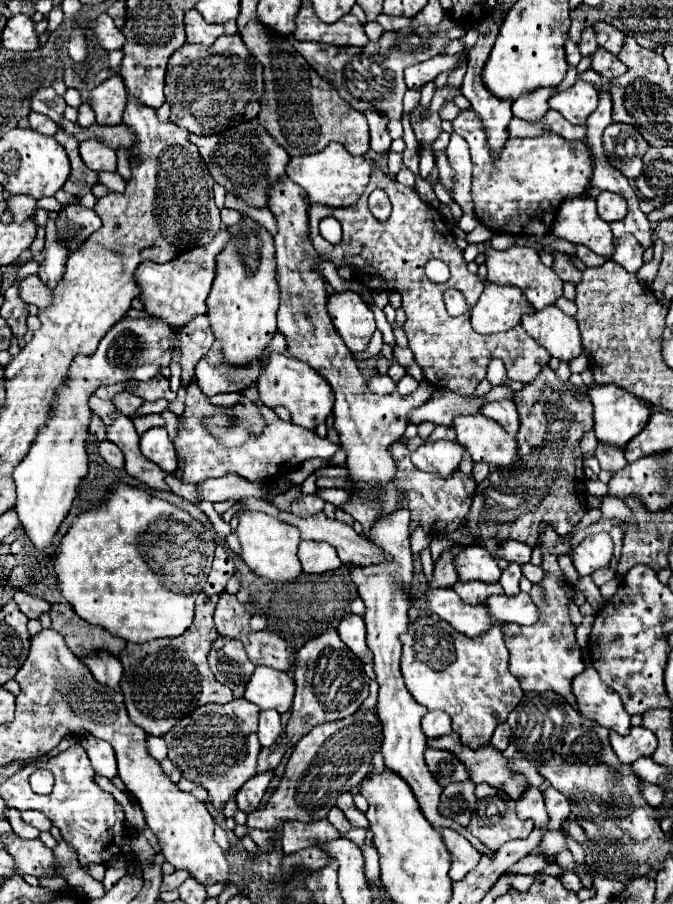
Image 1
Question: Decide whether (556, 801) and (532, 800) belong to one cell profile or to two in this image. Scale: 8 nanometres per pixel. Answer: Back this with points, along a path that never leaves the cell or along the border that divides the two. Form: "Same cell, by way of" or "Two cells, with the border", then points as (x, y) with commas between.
Two cells, with the border (542, 789), (545, 807), (549, 816), (548, 827)

